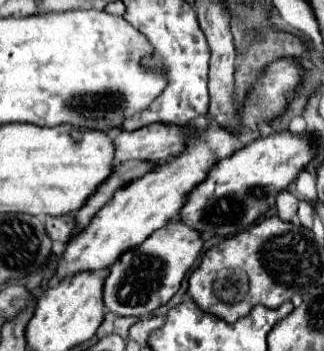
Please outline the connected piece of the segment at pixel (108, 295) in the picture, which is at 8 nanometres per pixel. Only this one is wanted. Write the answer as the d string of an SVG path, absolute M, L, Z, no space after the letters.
M170 221L156 229L144 243L126 251L116 265L110 267L110 273L104 279L104 307L122 317L140 317L152 313L172 299L186 271L194 265L200 249L200 233L184 223Z

